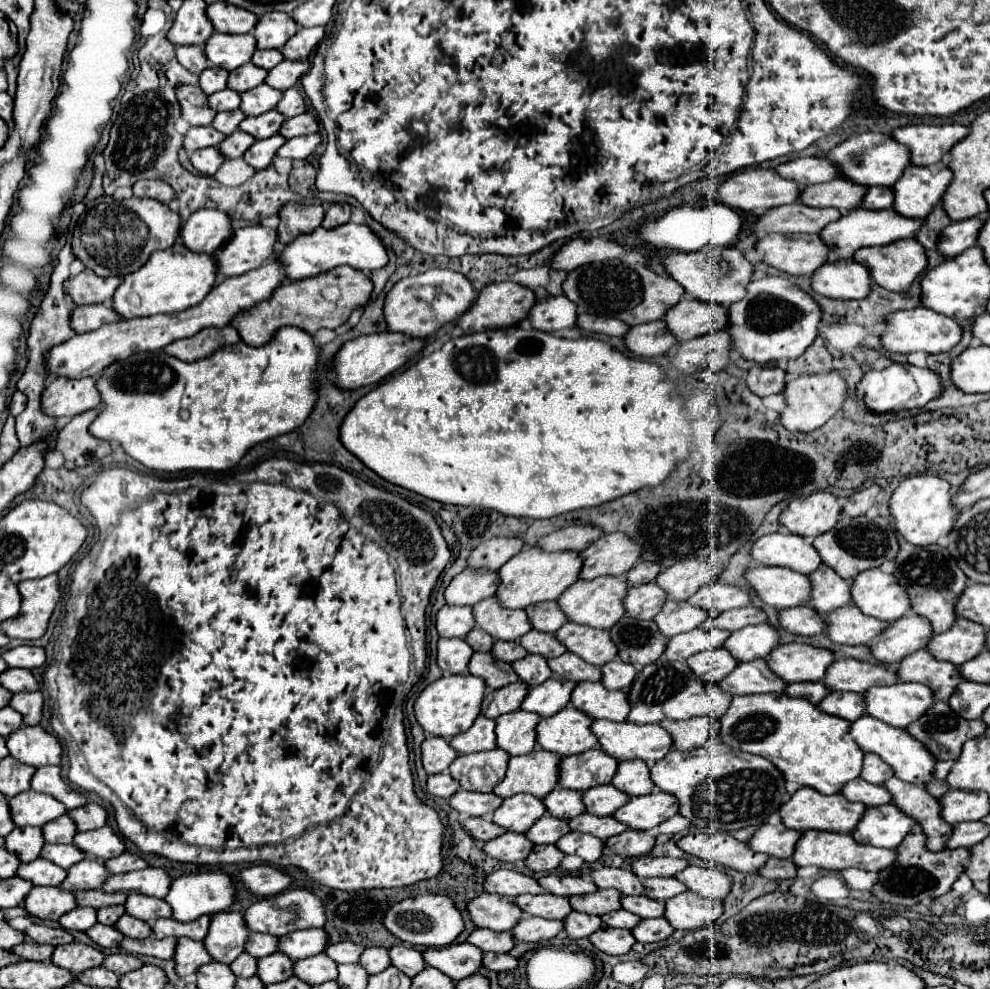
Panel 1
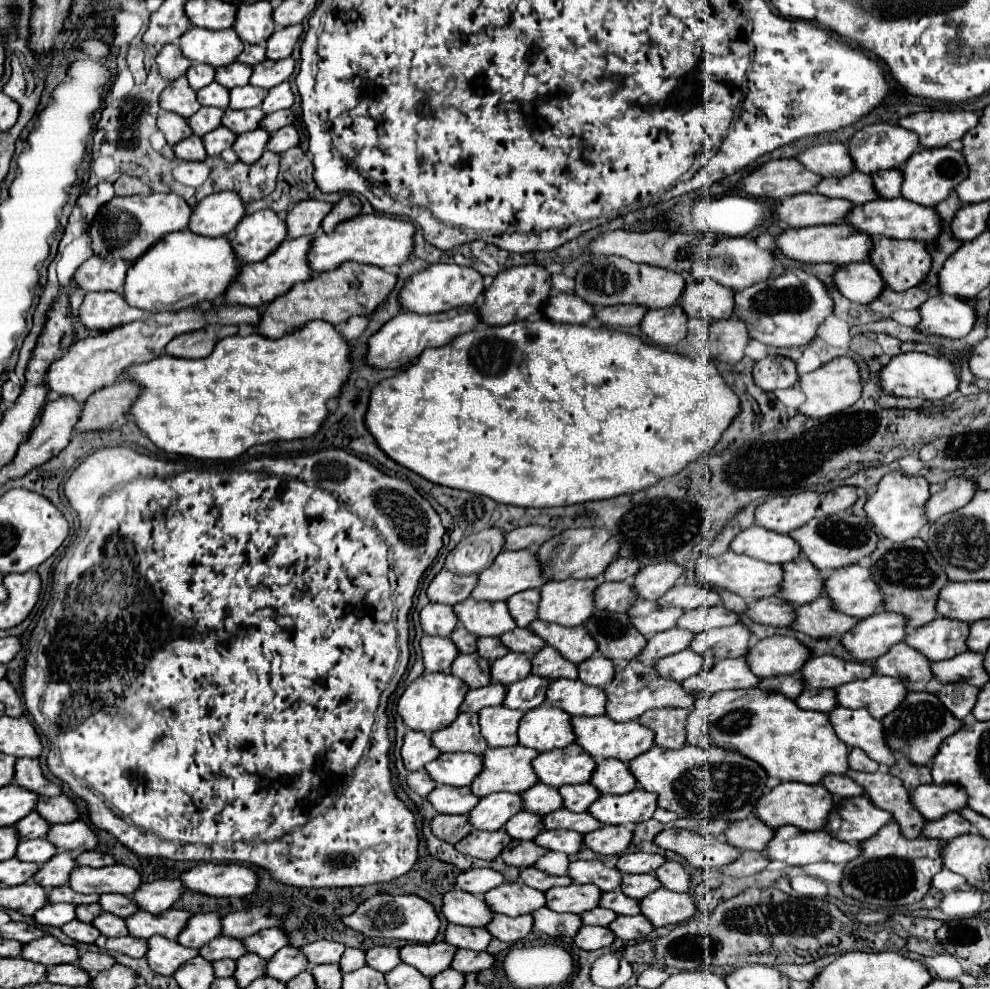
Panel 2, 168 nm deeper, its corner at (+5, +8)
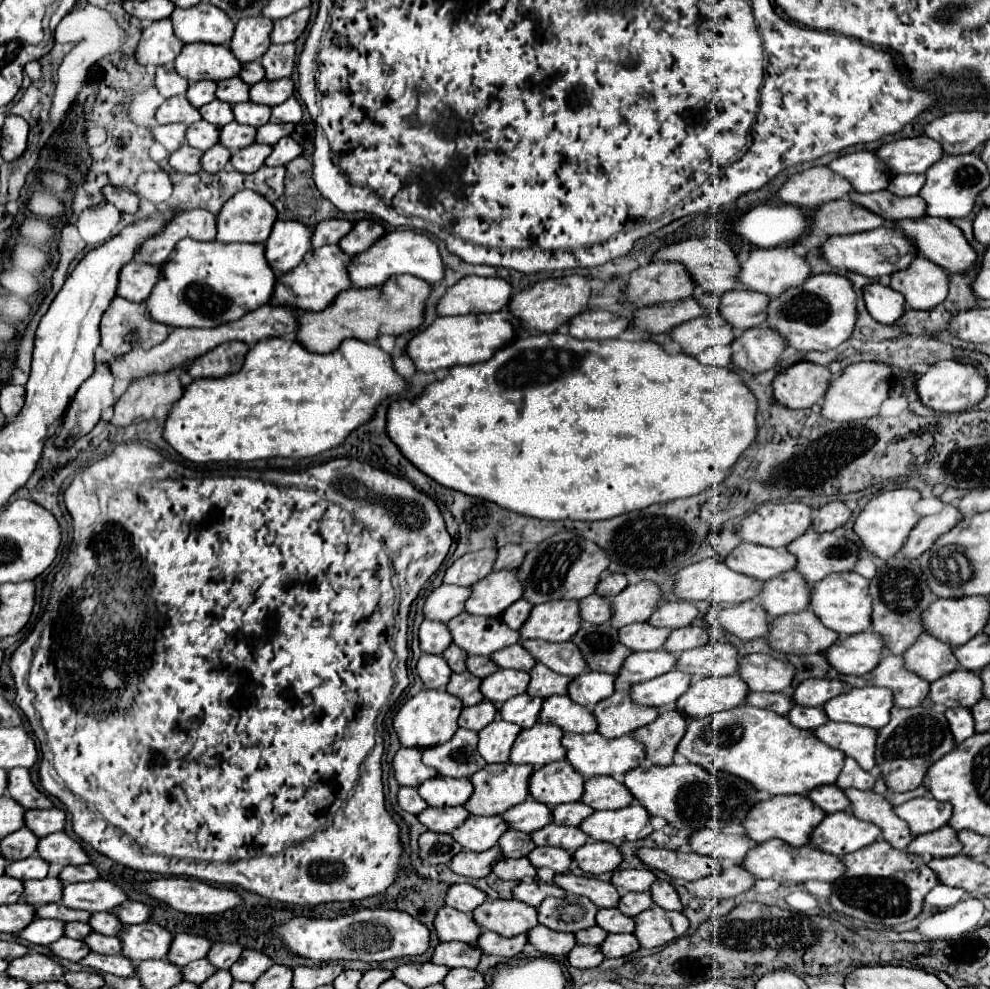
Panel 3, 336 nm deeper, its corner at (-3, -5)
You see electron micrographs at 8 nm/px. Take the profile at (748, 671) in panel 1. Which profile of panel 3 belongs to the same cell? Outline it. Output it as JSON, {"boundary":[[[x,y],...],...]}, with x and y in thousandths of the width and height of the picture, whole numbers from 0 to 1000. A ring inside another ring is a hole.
{"boundary":[[[746,683],[710,685],[684,707],[684,719],[696,727],[712,725],[753,711],[755,703],[757,695],[748,691]]]}

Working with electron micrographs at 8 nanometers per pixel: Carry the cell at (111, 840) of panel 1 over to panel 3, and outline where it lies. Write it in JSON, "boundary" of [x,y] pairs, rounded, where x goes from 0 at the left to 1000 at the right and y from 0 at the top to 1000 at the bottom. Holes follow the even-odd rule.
{"boundary":[[[64,840],[62,842],[52,842],[43,848],[39,848],[37,862],[39,862],[41,869],[45,869],[49,873],[60,873],[64,877],[66,875],[92,873],[92,867],[88,865],[88,860]]]}

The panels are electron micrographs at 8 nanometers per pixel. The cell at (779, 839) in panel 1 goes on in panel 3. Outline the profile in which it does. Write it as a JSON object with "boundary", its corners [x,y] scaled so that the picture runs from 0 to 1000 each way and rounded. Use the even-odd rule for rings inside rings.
{"boundary":[[[706,838],[704,842],[698,844],[698,858],[708,865],[726,865],[732,869],[738,869],[742,875],[748,875],[748,869],[757,862],[757,858],[765,856],[761,848],[755,844],[732,844],[720,838]]]}

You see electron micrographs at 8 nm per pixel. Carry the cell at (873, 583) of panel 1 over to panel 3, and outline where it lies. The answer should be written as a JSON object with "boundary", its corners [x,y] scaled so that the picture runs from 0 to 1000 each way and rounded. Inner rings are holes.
{"boundary":[[[841,579],[825,589],[819,598],[819,616],[831,628],[833,634],[849,640],[864,642],[880,636],[878,618],[882,618],[882,610],[878,606],[878,587],[866,579]]]}

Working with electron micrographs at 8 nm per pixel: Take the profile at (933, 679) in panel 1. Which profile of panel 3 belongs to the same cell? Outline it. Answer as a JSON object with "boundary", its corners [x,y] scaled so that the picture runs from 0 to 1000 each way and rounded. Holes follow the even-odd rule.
{"boundary":[[[894,662],[882,678],[884,693],[900,697],[906,715],[926,715],[938,703],[938,691],[912,670],[908,662]]]}

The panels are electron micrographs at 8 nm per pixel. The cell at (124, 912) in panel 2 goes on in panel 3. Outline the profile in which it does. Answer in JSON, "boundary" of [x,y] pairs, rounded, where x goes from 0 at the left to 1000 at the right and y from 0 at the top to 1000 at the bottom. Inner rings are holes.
{"boundary":[[[112,921],[94,923],[90,929],[90,935],[94,937],[94,941],[104,943],[104,945],[118,945],[124,937],[124,933],[118,929],[118,925],[112,925]]]}

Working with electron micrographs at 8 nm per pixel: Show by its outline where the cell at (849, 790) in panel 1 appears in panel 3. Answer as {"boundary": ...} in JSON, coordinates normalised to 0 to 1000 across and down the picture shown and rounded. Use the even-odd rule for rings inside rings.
{"boundary":[[[831,794],[815,802],[815,806],[827,814],[835,822],[845,822],[858,818],[858,808],[854,808],[854,802],[845,794]]]}

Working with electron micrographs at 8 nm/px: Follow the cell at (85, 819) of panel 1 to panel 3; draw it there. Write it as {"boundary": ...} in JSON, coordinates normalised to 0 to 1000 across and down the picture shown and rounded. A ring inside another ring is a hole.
{"boundary":[[[33,818],[33,820],[27,820],[25,822],[25,834],[41,848],[41,846],[47,846],[52,842],[58,842],[58,840],[64,840],[66,838],[66,832],[68,832],[68,826],[66,826],[66,820],[64,818]]]}

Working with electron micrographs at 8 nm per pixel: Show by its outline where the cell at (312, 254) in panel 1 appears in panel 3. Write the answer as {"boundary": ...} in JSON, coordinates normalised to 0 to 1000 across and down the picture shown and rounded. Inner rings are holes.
{"boundary":[[[409,232],[409,234],[389,236],[381,246],[377,246],[377,250],[373,250],[373,254],[359,258],[351,270],[351,276],[353,276],[357,290],[387,288],[391,280],[407,278],[407,276],[419,278],[431,286],[441,286],[447,280],[447,266],[445,266],[445,258],[443,258],[439,244],[435,244],[425,234]]]}

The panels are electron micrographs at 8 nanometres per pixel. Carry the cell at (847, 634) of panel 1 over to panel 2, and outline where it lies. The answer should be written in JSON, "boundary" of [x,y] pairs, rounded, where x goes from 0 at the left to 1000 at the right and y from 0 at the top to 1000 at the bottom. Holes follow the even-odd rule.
{"boundary":[[[827,603],[825,607],[803,615],[803,627],[799,629],[799,635],[819,645],[841,645],[860,637],[862,631],[862,625],[856,621],[845,621],[837,613],[837,605]]]}

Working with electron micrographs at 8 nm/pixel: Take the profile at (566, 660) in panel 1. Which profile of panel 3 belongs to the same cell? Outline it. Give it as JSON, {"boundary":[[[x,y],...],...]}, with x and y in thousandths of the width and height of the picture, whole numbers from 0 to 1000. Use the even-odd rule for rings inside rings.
{"boundary":[[[542,670],[536,676],[536,691],[532,695],[532,701],[544,703],[548,707],[553,707],[557,703],[573,703],[573,697],[575,697],[577,689],[579,687],[575,687],[571,683],[563,683],[555,674],[551,674],[548,670]]]}

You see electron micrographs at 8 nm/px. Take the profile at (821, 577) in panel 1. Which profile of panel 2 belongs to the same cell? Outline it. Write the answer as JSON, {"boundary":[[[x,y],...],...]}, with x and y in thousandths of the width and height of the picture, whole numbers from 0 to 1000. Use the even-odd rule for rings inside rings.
{"boundary":[[[807,562],[799,568],[793,568],[789,574],[791,586],[787,590],[787,605],[799,613],[807,613],[809,609],[821,609],[821,605],[829,603],[831,582],[819,568],[815,568],[815,564]]]}

